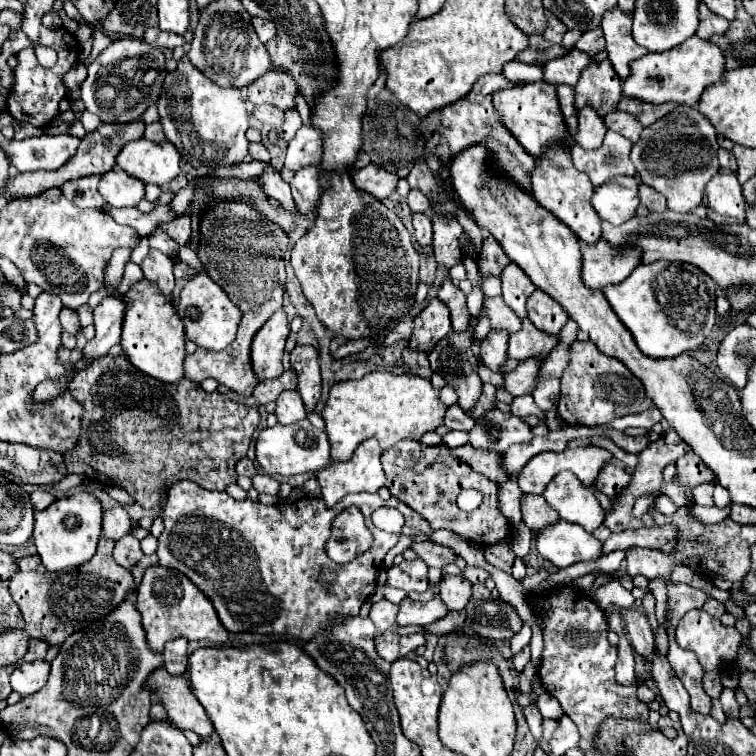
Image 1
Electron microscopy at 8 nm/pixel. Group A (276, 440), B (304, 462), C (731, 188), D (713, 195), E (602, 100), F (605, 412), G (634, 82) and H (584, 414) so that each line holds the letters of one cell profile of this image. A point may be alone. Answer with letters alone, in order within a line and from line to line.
A B
C D
E
F H
G

